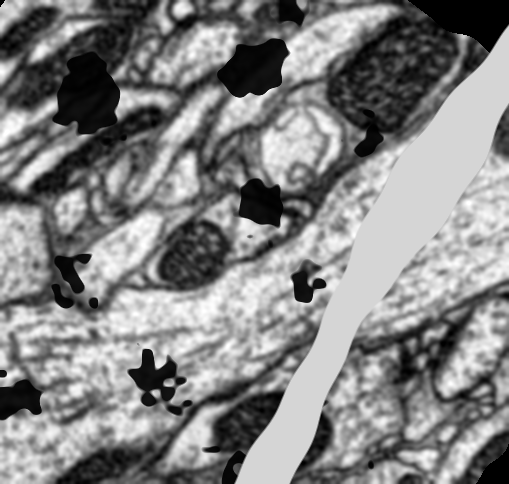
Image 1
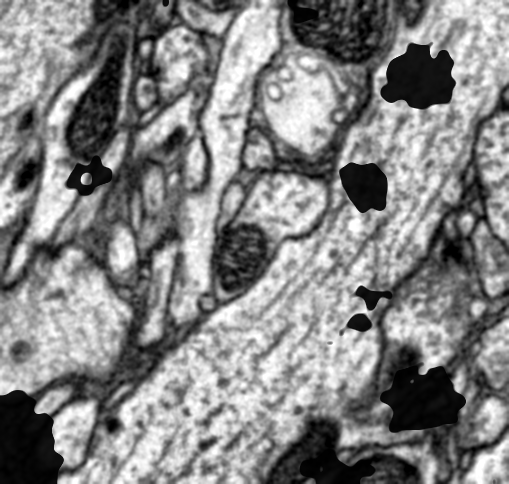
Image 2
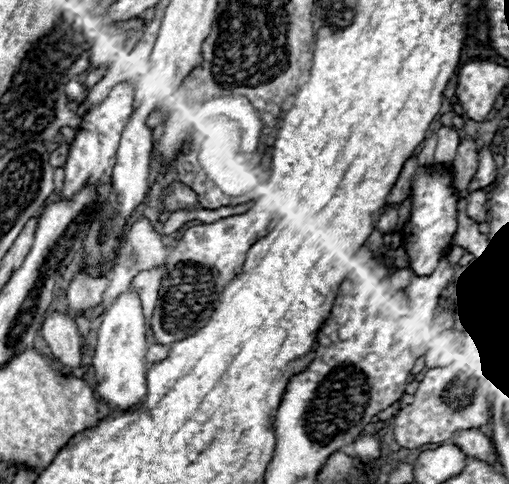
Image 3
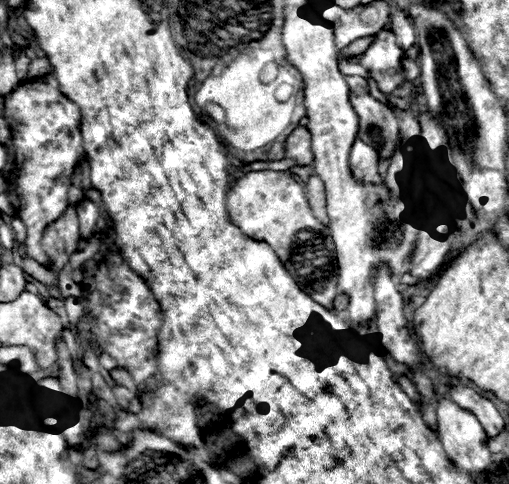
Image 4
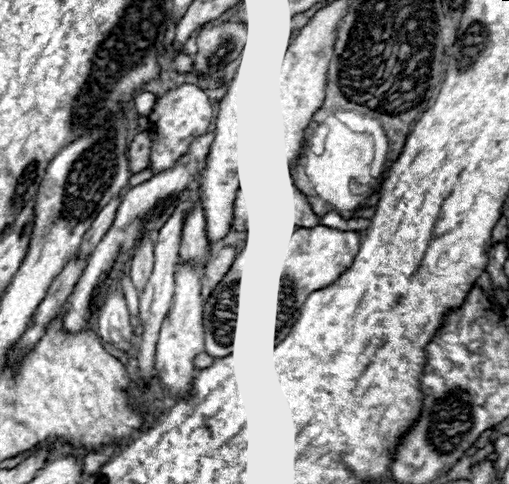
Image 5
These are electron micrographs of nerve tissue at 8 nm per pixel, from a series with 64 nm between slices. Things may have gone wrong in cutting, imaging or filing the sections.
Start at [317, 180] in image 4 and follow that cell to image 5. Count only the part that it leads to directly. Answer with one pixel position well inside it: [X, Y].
[220, 263]

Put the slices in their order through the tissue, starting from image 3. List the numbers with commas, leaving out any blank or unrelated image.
3, 1, 5, 2, 4

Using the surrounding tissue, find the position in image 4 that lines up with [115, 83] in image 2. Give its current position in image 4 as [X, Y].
[442, 90]

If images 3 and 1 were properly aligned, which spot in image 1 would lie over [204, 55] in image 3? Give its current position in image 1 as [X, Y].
[333, 71]

